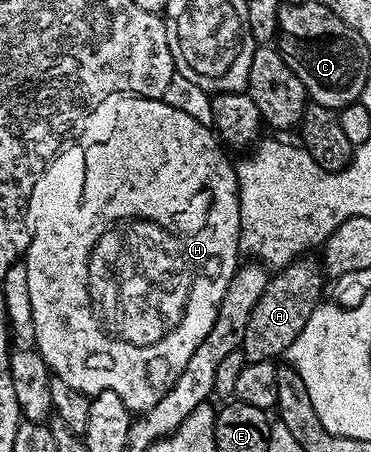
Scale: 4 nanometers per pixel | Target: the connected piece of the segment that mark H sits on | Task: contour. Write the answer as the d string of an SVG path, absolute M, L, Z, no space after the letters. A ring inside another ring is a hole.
M126 94L118 102L118 113L114 116L114 129L111 130L110 137L103 144L90 144L87 146L86 152L82 148L74 148L71 152L69 150L63 151L46 165L44 174L40 174L40 178L30 195L28 219L32 225L32 231L30 234L30 245L26 247L24 263L28 270L28 294L32 298L32 322L36 326L34 343L36 351L42 355L44 362L50 367L51 373L60 377L64 382L68 382L68 386L72 386L72 390L80 390L88 397L100 394L104 390L112 390L116 394L120 394L120 398L124 398L124 406L128 406L131 413L145 414L149 408L156 406L156 402L160 402L160 398L164 398L164 394L168 394L168 390L174 388L174 383L178 381L180 374L188 366L188 358L192 358L192 354L196 354L196 346L200 346L200 342L204 342L204 338L208 338L208 334L218 317L224 294L228 290L228 282L232 282L234 273L240 267L240 259L238 260L238 256L240 257L240 249L238 247L238 235L240 234L238 174L232 160L230 164L229 158L226 157L227 149L220 143L217 135L207 125L196 122L196 118L192 118L189 114L184 114L184 110L176 110L176 106L168 106L160 98L150 100L146 96Z

